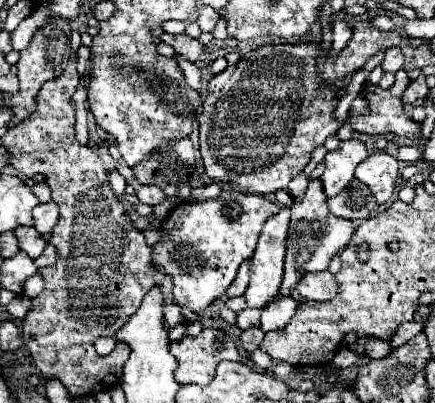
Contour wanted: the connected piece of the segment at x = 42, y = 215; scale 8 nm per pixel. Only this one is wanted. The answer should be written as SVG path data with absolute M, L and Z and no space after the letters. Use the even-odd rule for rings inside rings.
M49 200L49 202L43 202L43 204L37 204L35 210L33 210L33 218L35 218L35 228L41 232L41 234L51 234L57 218L59 218L59 206L57 202Z

